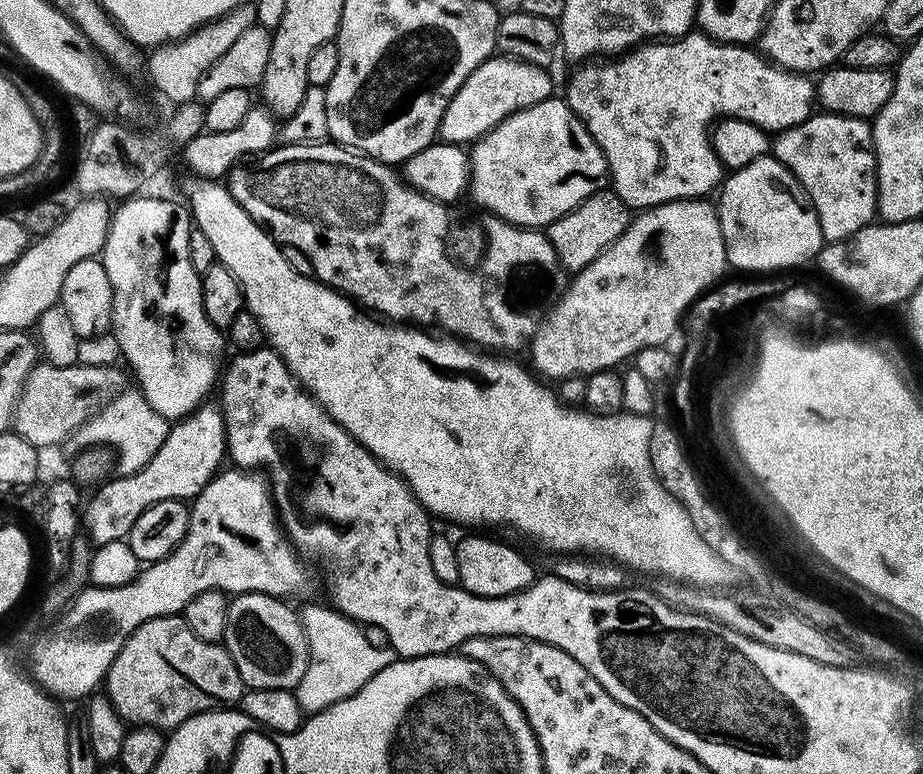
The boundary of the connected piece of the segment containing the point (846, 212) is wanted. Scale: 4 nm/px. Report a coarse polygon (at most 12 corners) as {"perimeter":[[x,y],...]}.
{"perimeter":[[821,111],[775,133],[825,241],[877,219],[863,116]]}

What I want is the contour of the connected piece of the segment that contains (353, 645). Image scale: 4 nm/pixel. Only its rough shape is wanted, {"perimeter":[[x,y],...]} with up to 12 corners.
{"perimeter":[[327,603],[298,612],[308,669],[300,711],[349,696],[343,660],[381,663],[361,625]]}

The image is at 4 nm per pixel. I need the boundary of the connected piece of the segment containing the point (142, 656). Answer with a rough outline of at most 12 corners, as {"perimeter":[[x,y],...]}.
{"perimeter":[[142,622],[106,677],[128,726],[175,730],[239,705],[223,643]]}

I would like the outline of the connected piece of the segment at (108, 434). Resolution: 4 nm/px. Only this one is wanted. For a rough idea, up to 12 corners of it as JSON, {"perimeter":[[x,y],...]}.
{"perimeter":[[123,390],[75,431],[81,450],[104,445],[115,471],[142,470],[169,421],[143,392]]}

